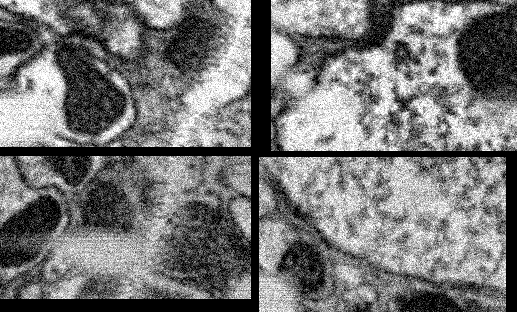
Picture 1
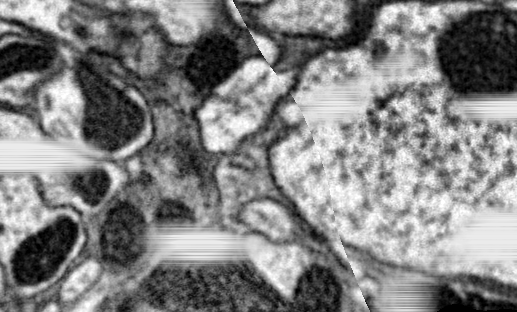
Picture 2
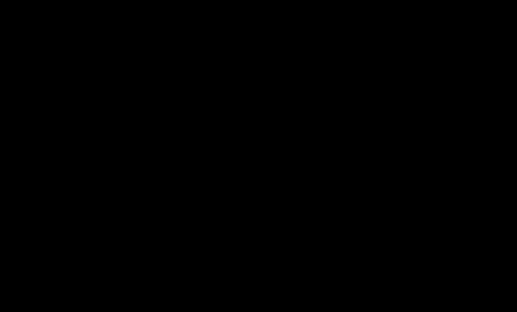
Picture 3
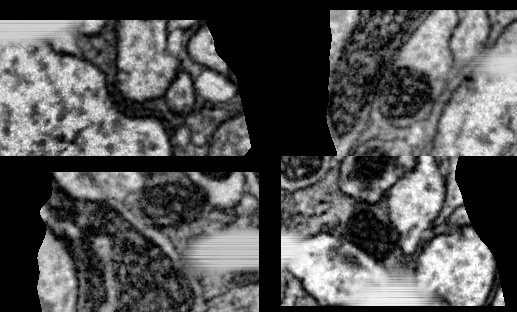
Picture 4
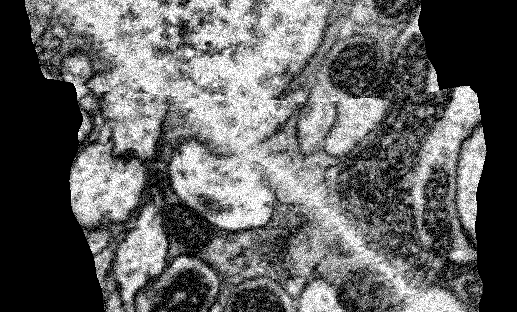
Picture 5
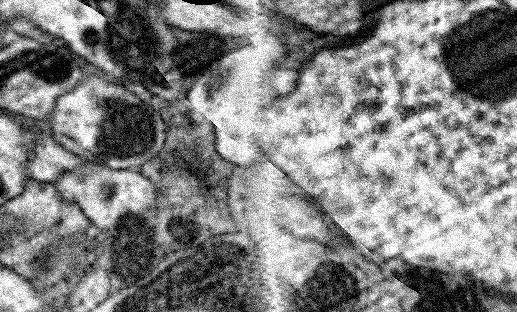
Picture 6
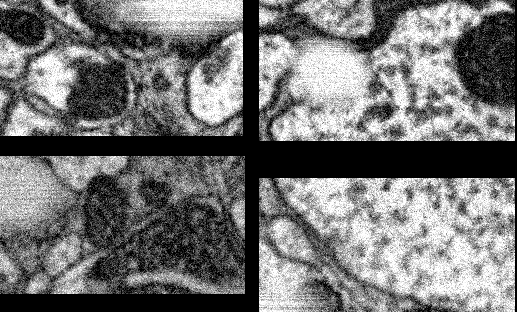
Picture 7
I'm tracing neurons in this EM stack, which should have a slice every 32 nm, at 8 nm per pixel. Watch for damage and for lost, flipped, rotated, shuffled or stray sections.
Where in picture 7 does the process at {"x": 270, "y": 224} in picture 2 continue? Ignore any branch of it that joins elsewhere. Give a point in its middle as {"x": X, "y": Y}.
{"x": 290, "y": 240}

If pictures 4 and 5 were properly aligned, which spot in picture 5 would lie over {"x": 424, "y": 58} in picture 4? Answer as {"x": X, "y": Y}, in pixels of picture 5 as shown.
{"x": 361, "y": 106}

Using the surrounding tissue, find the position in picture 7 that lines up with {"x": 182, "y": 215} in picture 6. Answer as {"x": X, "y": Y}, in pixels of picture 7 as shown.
{"x": 154, "y": 177}

